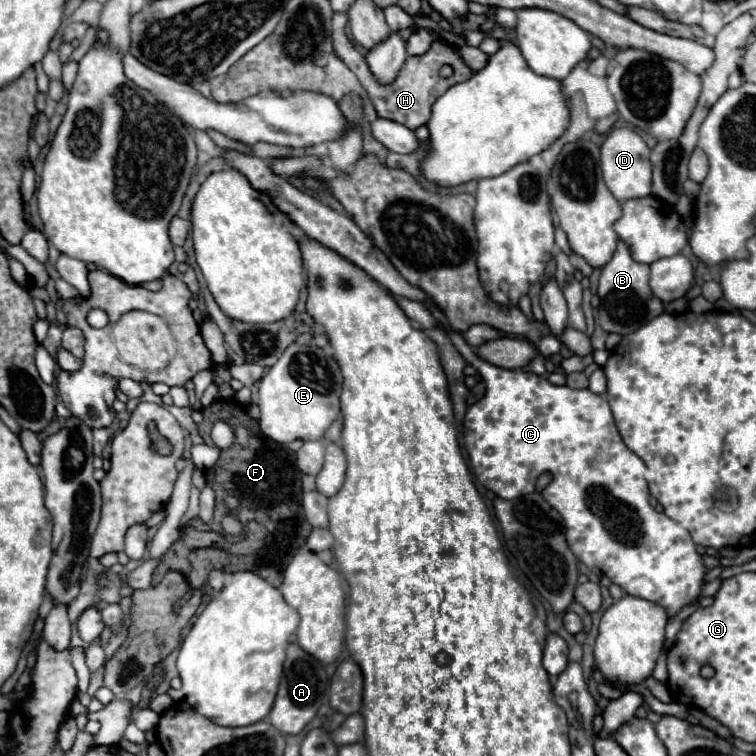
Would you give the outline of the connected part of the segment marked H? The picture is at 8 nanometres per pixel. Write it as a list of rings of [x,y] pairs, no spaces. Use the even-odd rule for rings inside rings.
[[[336,12],[334,18],[332,18],[332,34],[334,34],[334,48],[336,48],[336,54],[348,64],[348,68],[352,68],[352,72],[358,76],[360,84],[364,86],[376,114],[380,118],[386,118],[386,120],[394,120],[410,130],[416,130],[418,126],[426,124],[428,122],[428,116],[430,116],[430,108],[432,104],[436,102],[436,98],[440,98],[450,86],[458,84],[458,82],[464,82],[468,80],[474,72],[468,68],[468,64],[462,60],[462,56],[458,54],[456,48],[448,46],[442,38],[434,40],[432,42],[432,48],[422,54],[422,56],[408,56],[406,62],[404,62],[404,68],[400,70],[400,74],[396,76],[396,80],[388,86],[382,86],[382,84],[376,84],[376,78],[372,76],[372,72],[368,72],[368,66],[364,64],[364,54],[346,38],[344,34],[344,26],[348,22],[348,14],[346,12]],[[444,64],[450,64],[454,68],[454,76],[450,78],[440,78],[438,70],[444,66]]]

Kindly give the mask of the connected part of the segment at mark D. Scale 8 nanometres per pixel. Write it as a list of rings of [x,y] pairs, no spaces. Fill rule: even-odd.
[[[616,128],[606,136],[600,148],[600,166],[602,166],[606,188],[612,192],[612,196],[618,202],[626,202],[626,200],[642,198],[650,194],[652,166],[650,166],[648,156],[650,156],[650,148],[642,140],[642,136],[630,128]]]

